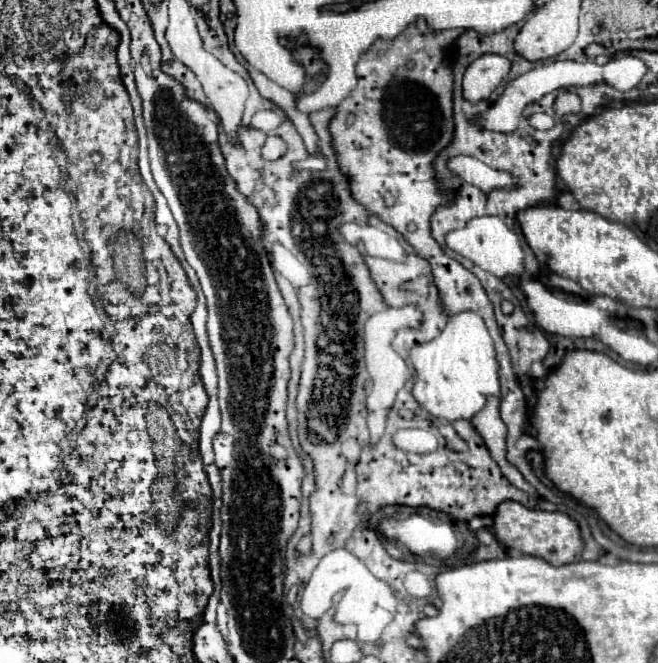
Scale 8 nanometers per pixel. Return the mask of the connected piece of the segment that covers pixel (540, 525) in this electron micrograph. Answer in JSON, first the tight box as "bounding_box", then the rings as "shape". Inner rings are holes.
{"bounding_box":[493,501,585,565],"shape":[[[505,501],[505,503],[501,503],[497,507],[493,531],[495,531],[497,539],[509,551],[525,553],[525,555],[533,555],[533,557],[541,557],[541,559],[549,561],[551,565],[573,563],[581,555],[583,545],[585,545],[577,521],[571,519],[567,513],[527,509],[525,505],[515,503],[515,501]]]}

